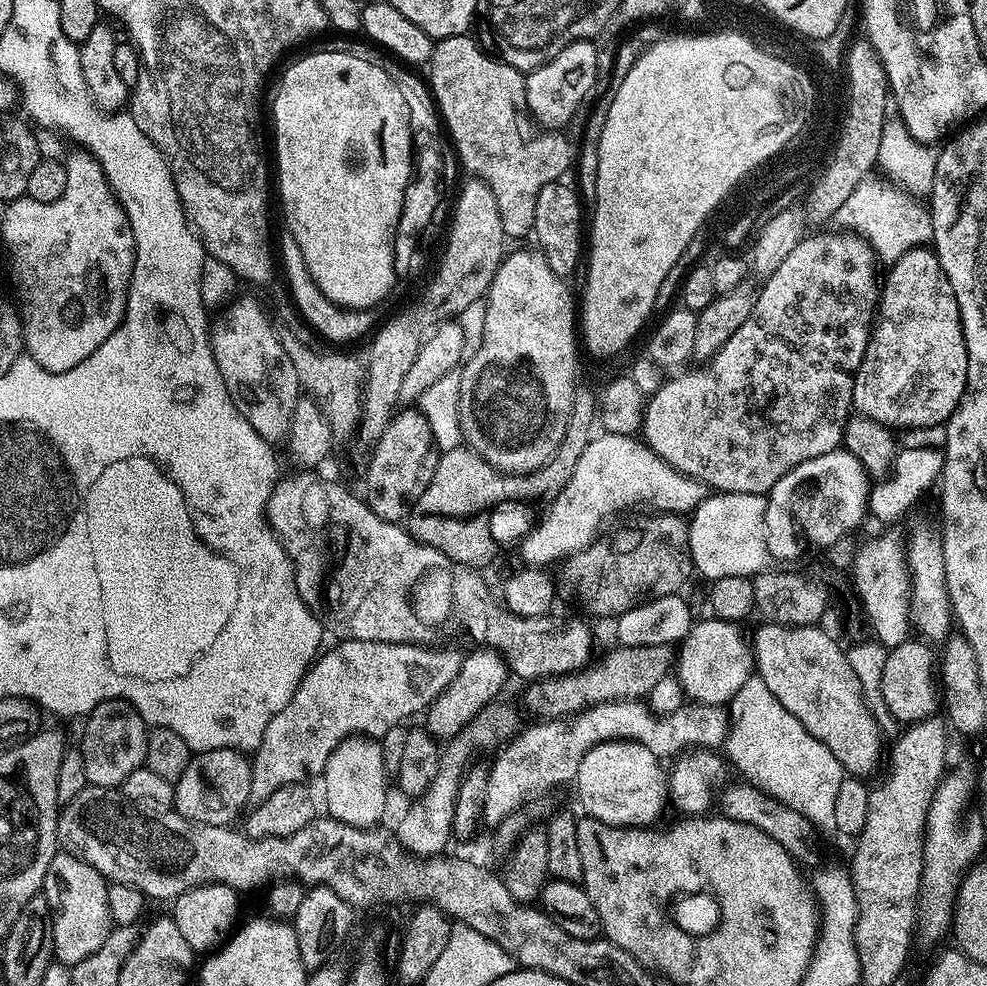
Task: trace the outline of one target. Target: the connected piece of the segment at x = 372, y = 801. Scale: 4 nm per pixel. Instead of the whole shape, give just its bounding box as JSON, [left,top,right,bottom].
[324,736,390,828]

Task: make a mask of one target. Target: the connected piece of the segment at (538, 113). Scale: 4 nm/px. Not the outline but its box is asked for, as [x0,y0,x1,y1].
[524,40,598,130]

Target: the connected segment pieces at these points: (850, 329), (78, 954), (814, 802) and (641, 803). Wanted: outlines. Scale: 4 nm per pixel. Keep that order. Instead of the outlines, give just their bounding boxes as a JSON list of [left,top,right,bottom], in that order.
[[642,234,878,496],[42,850,113,965],[726,674,846,829],[574,740,669,826]]

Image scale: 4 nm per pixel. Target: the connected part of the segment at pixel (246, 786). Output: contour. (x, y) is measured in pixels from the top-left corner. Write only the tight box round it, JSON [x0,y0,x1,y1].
[174,748,252,826]

